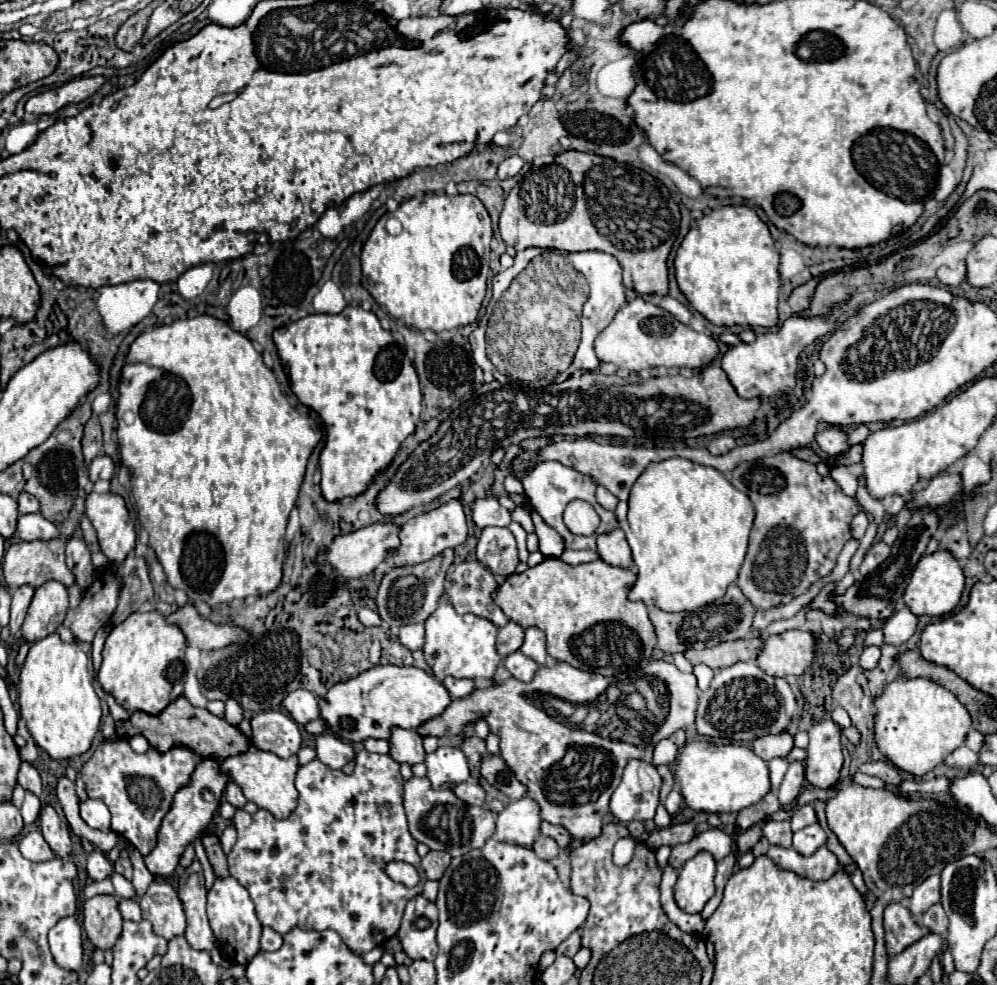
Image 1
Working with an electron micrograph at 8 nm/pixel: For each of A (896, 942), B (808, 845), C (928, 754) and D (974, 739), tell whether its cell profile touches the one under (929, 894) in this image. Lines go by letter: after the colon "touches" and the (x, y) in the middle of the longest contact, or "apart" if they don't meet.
A: touches (910, 912)
B: apart
C: apart
D: apart

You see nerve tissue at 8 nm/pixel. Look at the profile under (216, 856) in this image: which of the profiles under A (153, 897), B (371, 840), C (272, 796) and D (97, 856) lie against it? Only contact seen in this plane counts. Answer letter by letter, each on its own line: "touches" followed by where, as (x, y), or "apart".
A: apart
B: touches (227, 864)
C: apart
D: apart

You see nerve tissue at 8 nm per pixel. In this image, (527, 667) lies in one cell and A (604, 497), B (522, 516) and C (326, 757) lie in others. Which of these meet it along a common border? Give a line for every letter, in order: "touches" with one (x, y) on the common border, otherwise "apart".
A: apart
B: apart
C: apart

